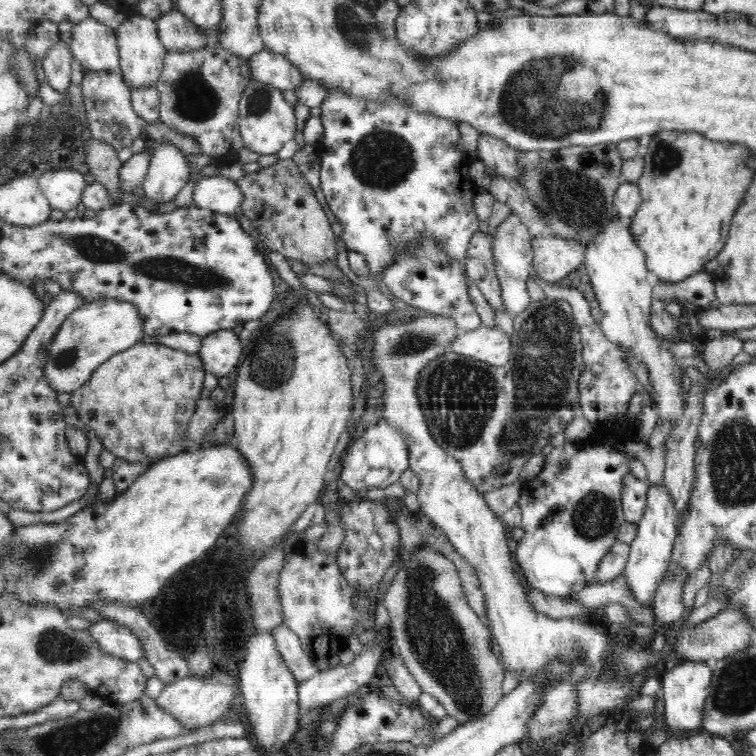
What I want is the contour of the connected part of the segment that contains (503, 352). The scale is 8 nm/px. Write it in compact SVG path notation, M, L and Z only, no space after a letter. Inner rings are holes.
M480 325L476 330L460 332L450 344L449 350L494 366L504 366L512 358L510 338L497 326Z

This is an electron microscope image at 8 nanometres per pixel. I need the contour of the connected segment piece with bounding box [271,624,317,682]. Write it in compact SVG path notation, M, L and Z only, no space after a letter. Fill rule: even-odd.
M282 624L272 629L271 635L274 637L277 652L297 681L308 680L317 673L316 665L308 658L297 634Z

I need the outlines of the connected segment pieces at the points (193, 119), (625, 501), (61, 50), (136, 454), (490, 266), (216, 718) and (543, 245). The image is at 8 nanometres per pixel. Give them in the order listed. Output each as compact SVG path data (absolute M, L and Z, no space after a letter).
M220 44L192 51L169 51L164 57L161 75L155 82L159 91L159 121L177 132L192 136L202 149L201 154L212 156L216 166L230 166L241 161L244 147L239 129L239 103L246 85L250 81L248 60L232 54Z
M632 472L624 478L622 486L621 504L623 516L627 522L639 524L647 506L647 494L650 484L644 480L638 480Z
M55 44L52 46L41 61L48 84L55 91L66 92L70 86L70 75L72 74L72 52L66 44Z
M140 342L129 349L114 354L98 366L92 376L71 393L69 406L88 425L93 435L99 436L103 448L116 458L134 464L153 464L166 457L177 456L184 450L187 426L200 399L205 368L201 356L174 350L169 346Z
M476 232L472 236L463 264L467 276L482 291L488 304L505 312L501 286L494 268L492 242L490 235Z
M216 668L208 676L188 676L166 684L155 701L166 714L176 718L176 721L180 721L186 729L196 731L219 722L222 714L227 712L233 698L238 694L240 694L238 678Z
M555 235L534 237L533 264L541 283L564 279L585 260L585 247Z

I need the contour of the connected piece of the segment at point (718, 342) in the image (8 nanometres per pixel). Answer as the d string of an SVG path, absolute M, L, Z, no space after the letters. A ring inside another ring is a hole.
M733 331L724 332L721 338L712 339L706 343L703 360L712 372L720 372L743 351L744 341L738 339Z

